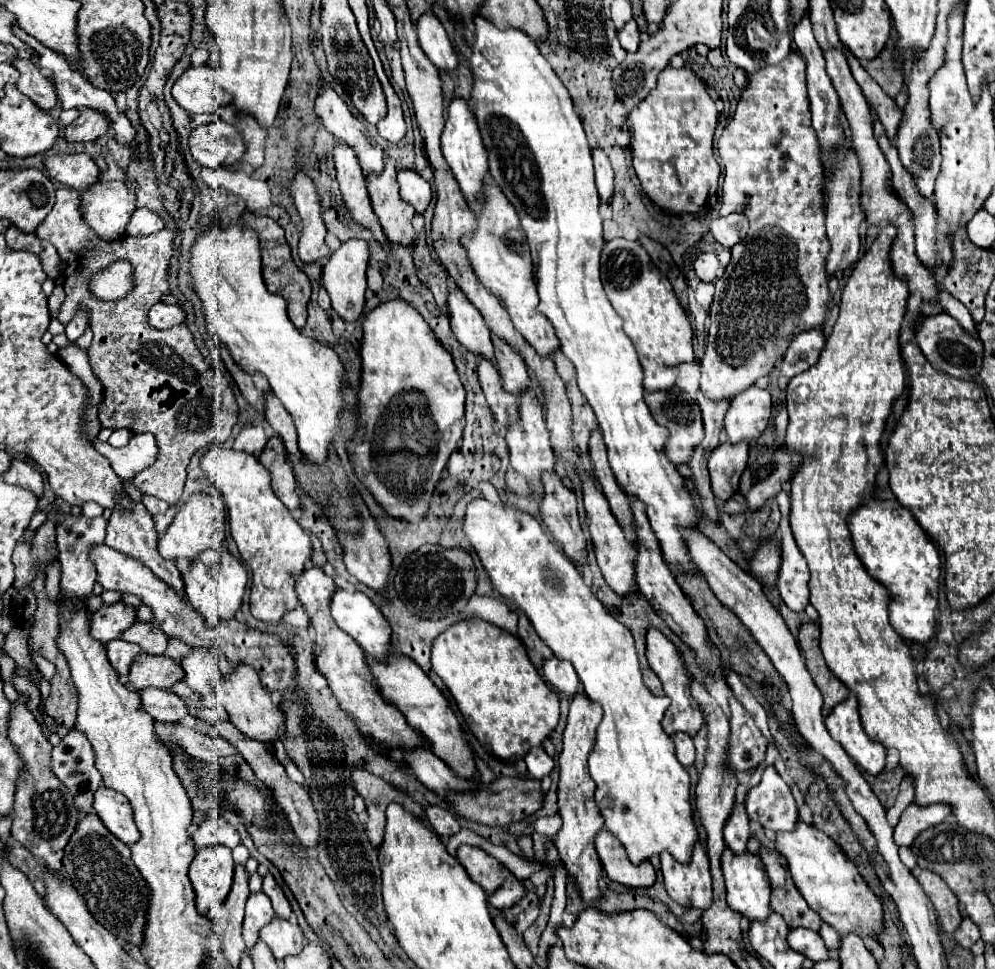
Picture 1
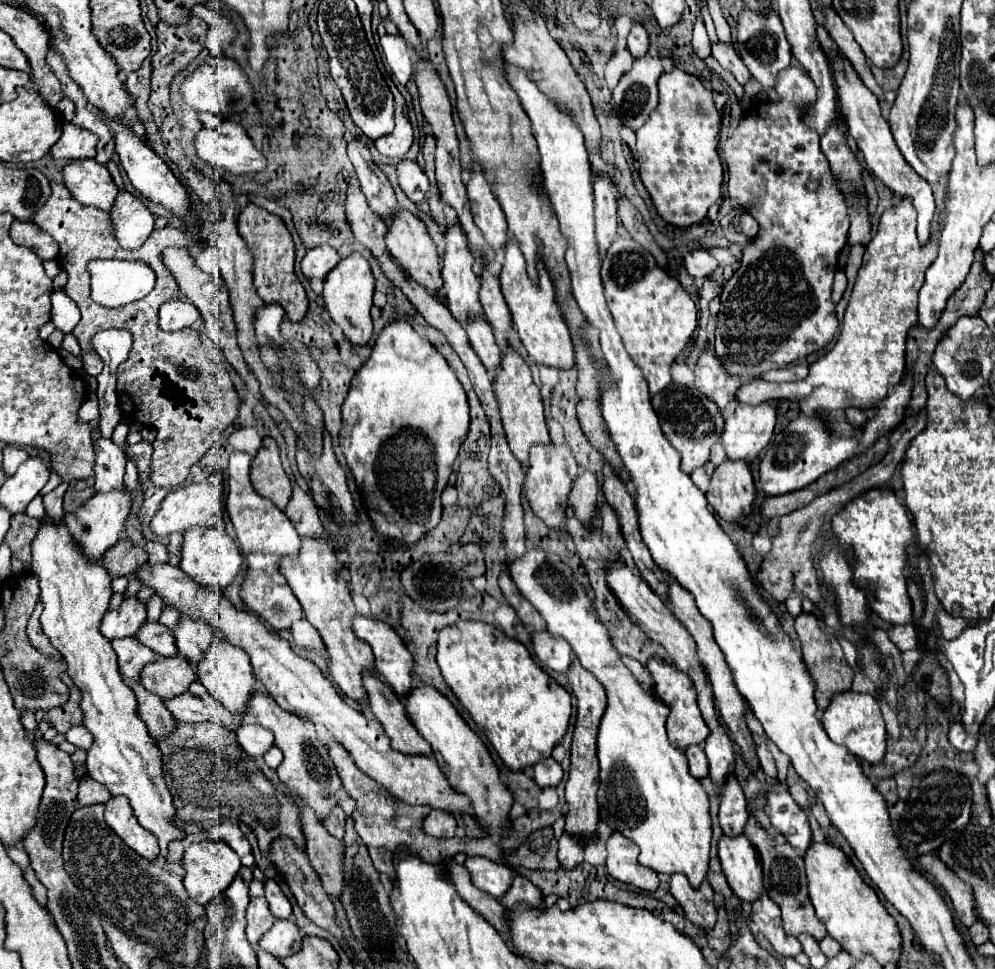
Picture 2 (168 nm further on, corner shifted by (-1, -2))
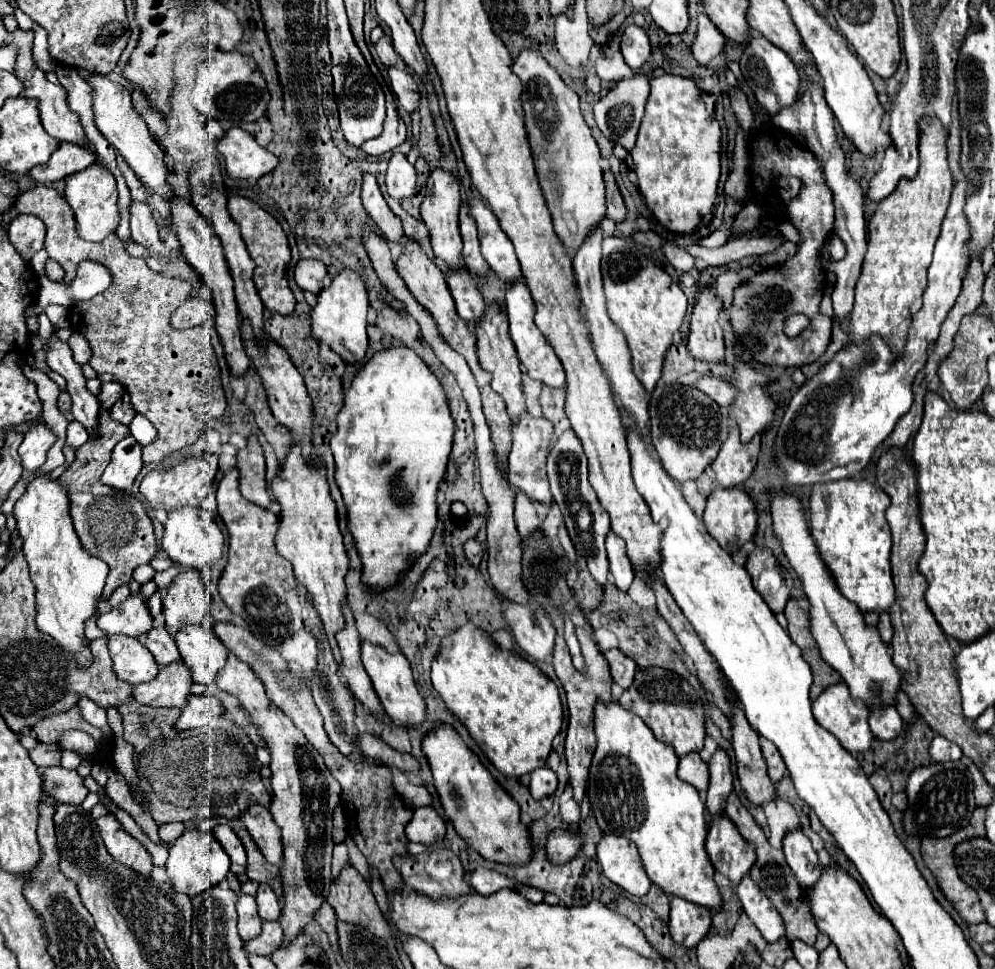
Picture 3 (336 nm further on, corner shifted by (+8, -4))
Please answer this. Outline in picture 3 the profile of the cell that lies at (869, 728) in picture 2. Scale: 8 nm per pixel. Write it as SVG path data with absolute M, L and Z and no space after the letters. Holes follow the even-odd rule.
M845 683L827 687L827 691L823 691L823 695L819 695L819 699L813 703L813 715L815 715L817 723L821 727L825 727L827 731L831 731L849 753L863 753L869 749L869 745L873 741L873 733L867 723L869 711L867 711L867 707L863 707L863 703L851 699Z

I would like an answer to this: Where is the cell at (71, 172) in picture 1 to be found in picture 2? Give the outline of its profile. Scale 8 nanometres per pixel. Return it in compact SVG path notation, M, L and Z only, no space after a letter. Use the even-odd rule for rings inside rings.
M94 159L70 161L62 169L62 179L72 197L84 205L94 205L102 211L110 211L118 195L106 165L100 165Z

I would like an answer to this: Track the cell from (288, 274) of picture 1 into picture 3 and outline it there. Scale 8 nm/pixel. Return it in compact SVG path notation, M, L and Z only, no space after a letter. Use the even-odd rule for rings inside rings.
M231 195L227 201L227 209L229 209L231 217L235 219L235 223L241 227L241 235L247 245L247 251L249 251L251 259L255 261L253 281L255 281L255 287L257 287L257 293L259 293L263 305L273 313L289 315L295 307L295 297L289 289L287 277L285 277L287 265L291 261L291 251L289 251L289 241L287 241L283 227L277 223L277 219L273 215L269 215L265 209L261 209L255 201L241 197L241 195Z

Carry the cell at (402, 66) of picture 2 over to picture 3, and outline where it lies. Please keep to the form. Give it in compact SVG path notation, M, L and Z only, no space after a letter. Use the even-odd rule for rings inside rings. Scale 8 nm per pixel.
M389 67L389 77L391 77L391 87L393 87L401 107L407 113L415 113L419 109L419 101L421 101L419 85L415 83L415 79L405 71L405 67Z

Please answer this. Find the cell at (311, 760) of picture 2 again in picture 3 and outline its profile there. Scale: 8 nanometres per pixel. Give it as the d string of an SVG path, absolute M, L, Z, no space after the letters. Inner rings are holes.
M231 651L227 657L227 665L219 673L217 687L235 695L251 721L259 727L261 735L267 741L271 753L271 787L273 801L269 805L271 817L283 833L283 911L281 911L281 927L283 927L283 945L291 943L297 935L303 933L303 927L315 917L325 895L329 895L331 885L331 853L333 853L333 811L339 805L339 783L327 771L323 757L315 751L303 731L295 727L295 723L273 705L267 697L261 679L251 671L251 667L239 661Z

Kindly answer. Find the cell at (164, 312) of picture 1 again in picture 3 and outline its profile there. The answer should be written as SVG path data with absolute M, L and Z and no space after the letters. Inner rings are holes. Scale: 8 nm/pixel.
M191 297L187 303L183 303L171 317L171 325L175 329L187 329L195 325L203 325L211 319L211 307L213 303L203 297Z

